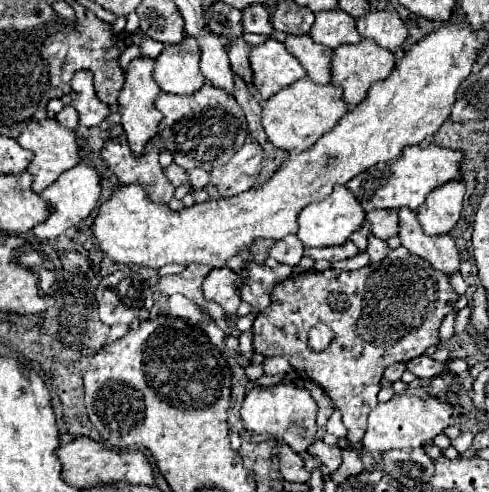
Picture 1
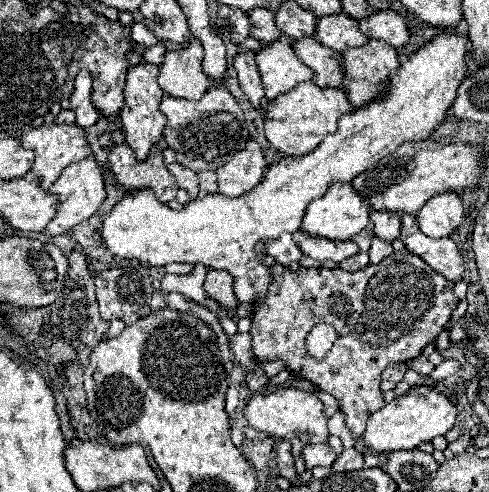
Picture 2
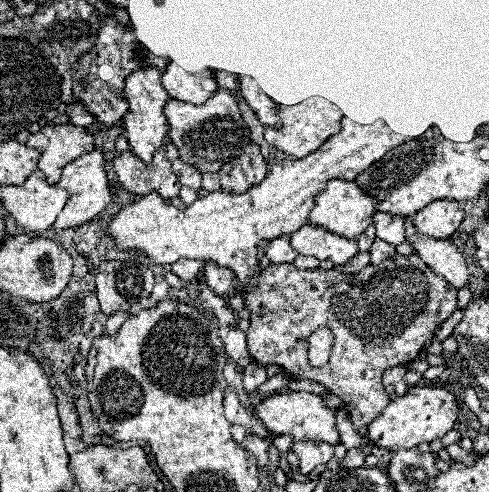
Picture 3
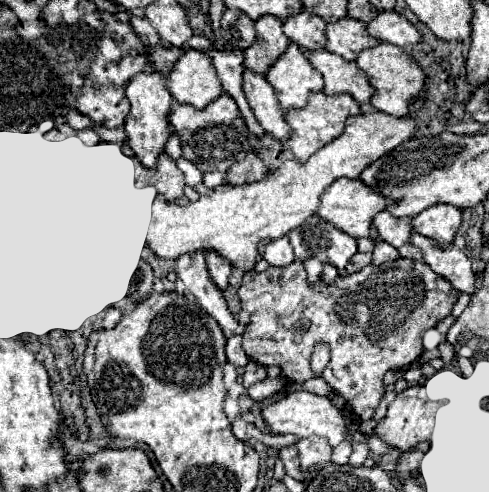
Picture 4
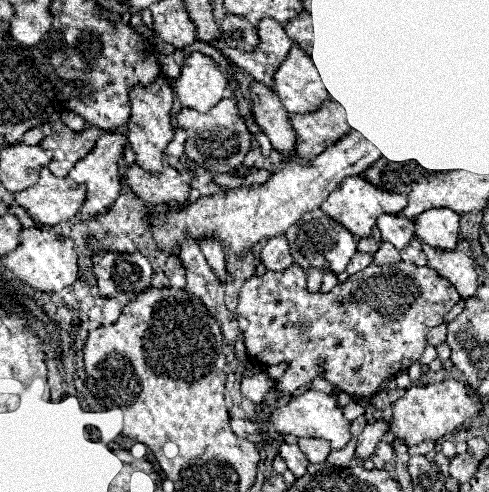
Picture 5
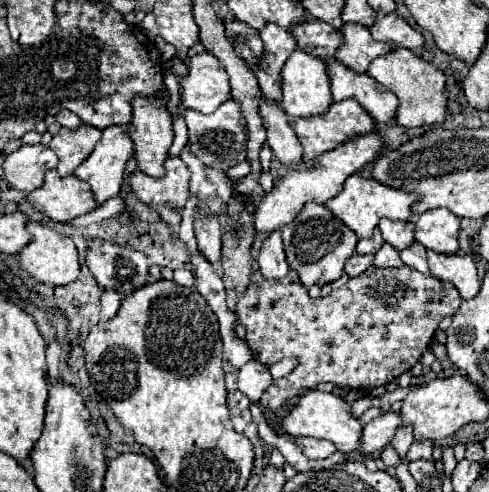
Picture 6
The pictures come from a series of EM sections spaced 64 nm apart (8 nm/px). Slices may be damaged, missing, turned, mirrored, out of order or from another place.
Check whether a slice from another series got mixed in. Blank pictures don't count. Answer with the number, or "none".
none

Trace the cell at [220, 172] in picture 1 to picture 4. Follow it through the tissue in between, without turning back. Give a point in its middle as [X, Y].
[252, 169]

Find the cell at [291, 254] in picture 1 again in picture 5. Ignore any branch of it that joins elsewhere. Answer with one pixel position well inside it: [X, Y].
[276, 255]

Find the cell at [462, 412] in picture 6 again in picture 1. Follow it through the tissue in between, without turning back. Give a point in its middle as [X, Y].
[411, 418]

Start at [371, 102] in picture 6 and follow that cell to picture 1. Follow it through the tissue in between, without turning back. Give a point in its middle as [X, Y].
[317, 59]

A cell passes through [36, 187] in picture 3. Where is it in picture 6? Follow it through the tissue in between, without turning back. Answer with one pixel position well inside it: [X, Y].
[63, 199]

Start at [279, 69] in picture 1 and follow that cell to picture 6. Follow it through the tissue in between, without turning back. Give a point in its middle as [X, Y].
[306, 92]

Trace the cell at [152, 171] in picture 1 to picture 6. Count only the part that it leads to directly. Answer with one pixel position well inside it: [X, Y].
[175, 188]

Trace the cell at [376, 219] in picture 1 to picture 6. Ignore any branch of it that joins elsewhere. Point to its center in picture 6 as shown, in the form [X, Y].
[401, 234]

